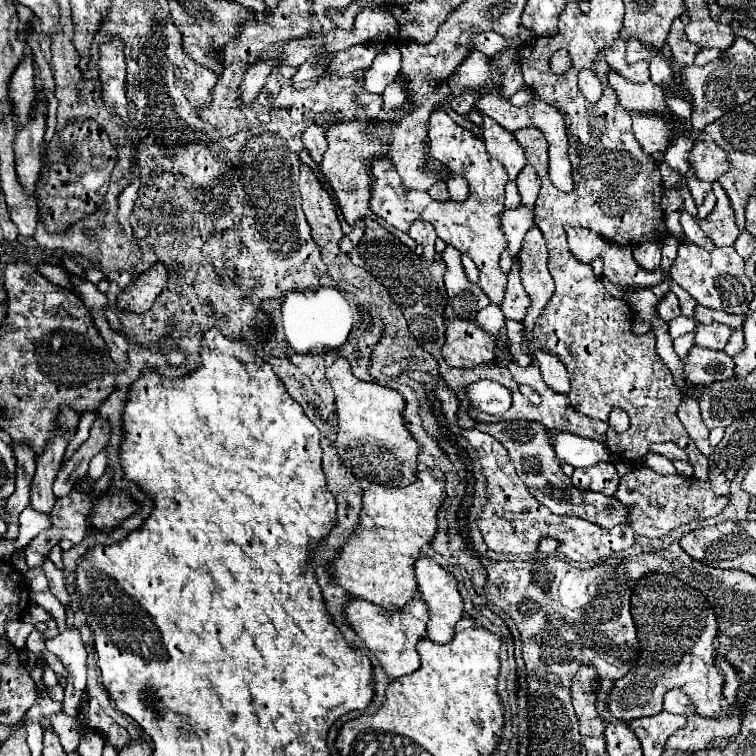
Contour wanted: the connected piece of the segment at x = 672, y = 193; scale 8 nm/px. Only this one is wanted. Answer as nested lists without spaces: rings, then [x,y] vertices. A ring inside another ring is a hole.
[[[664,189],[661,200],[660,207],[664,214],[670,214],[674,210],[678,210],[683,205],[683,199],[680,192],[676,189]]]

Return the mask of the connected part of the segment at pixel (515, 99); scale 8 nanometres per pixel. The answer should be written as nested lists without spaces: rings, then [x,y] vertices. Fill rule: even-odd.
[[[526,86],[526,88],[520,88],[520,90],[510,98],[510,102],[512,102],[514,106],[526,106],[532,98],[534,98],[534,96],[532,96],[532,90]]]

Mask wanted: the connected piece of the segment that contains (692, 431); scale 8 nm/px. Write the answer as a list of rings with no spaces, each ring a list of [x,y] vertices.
[[[683,397],[682,401],[684,402],[681,402],[677,409],[677,416],[680,422],[688,430],[688,434],[694,440],[696,448],[704,456],[710,456],[712,448],[710,448],[710,440],[708,440],[708,430],[706,430],[701,418],[698,399],[696,397]]]

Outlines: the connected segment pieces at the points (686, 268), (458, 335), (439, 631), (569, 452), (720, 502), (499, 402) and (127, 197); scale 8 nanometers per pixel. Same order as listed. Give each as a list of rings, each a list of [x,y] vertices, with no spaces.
[[[680,244],[678,256],[670,268],[670,278],[676,280],[700,306],[746,314],[752,302],[752,282],[744,274],[744,260],[734,248],[714,248],[712,252],[696,244]]]
[[[474,320],[448,322],[444,358],[448,366],[474,368],[494,362],[495,340],[478,328]]]
[[[420,558],[416,562],[416,578],[418,578],[418,592],[432,612],[432,620],[428,622],[428,638],[436,644],[448,644],[454,636],[456,622],[464,614],[464,600],[456,588],[456,578],[430,558]]]
[[[558,432],[550,436],[550,440],[558,460],[574,468],[590,468],[598,462],[612,462],[610,450],[596,440],[580,438],[568,432]]]
[[[646,466],[638,470],[634,468],[628,474],[624,474],[612,498],[616,498],[620,504],[628,508],[628,526],[636,534],[646,538],[660,538],[670,530],[678,528],[680,524],[716,516],[728,504],[726,496],[712,496],[712,488],[708,482],[684,478],[680,474],[660,476]]]
[[[480,380],[468,386],[472,406],[486,414],[504,414],[512,405],[510,390],[494,380]]]
[[[134,176],[134,182],[132,182],[128,188],[124,188],[124,192],[122,192],[120,198],[118,198],[118,214],[116,214],[116,218],[118,218],[118,222],[122,224],[122,228],[124,228],[124,232],[128,234],[130,240],[134,240],[134,236],[132,236],[130,220],[128,220],[128,218],[130,218],[130,214],[132,214],[132,206],[134,206],[136,196],[138,196],[138,176]]]

